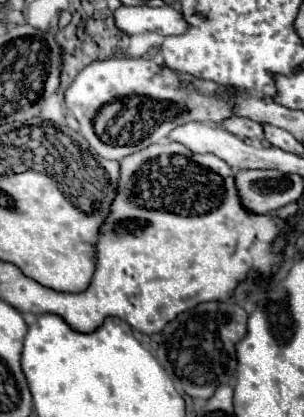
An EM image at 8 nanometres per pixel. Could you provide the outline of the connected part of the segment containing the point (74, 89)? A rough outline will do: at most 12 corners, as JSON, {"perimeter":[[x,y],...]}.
{"perimeter":[[154,59],[94,61],[66,105],[116,161],[186,121],[220,125],[226,101],[182,89]]}

